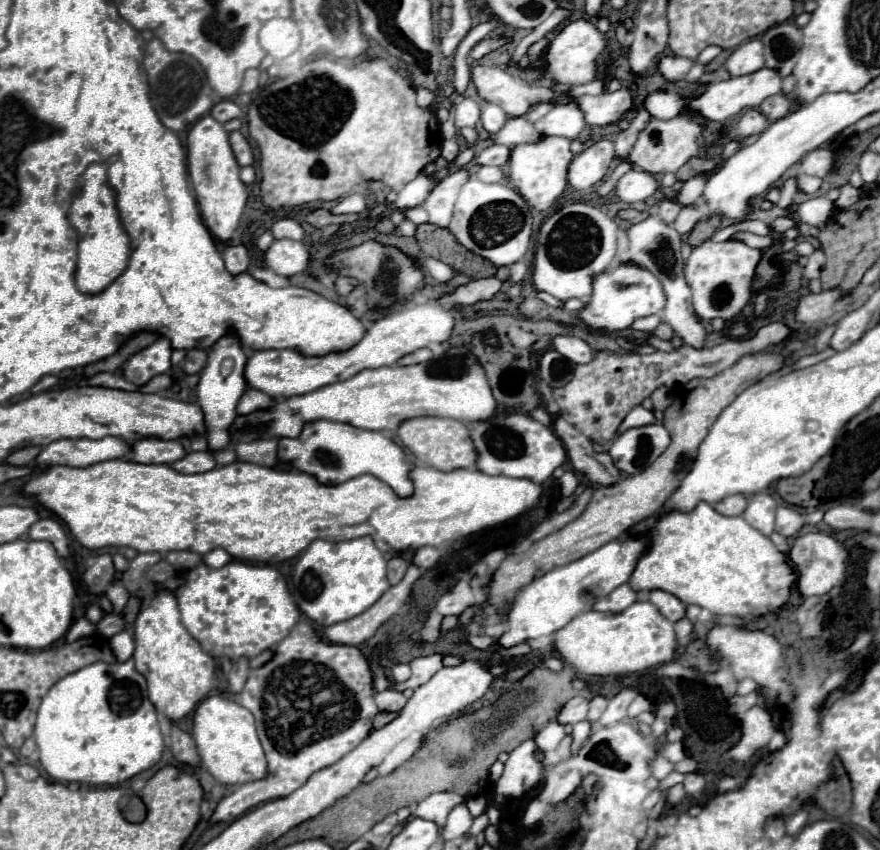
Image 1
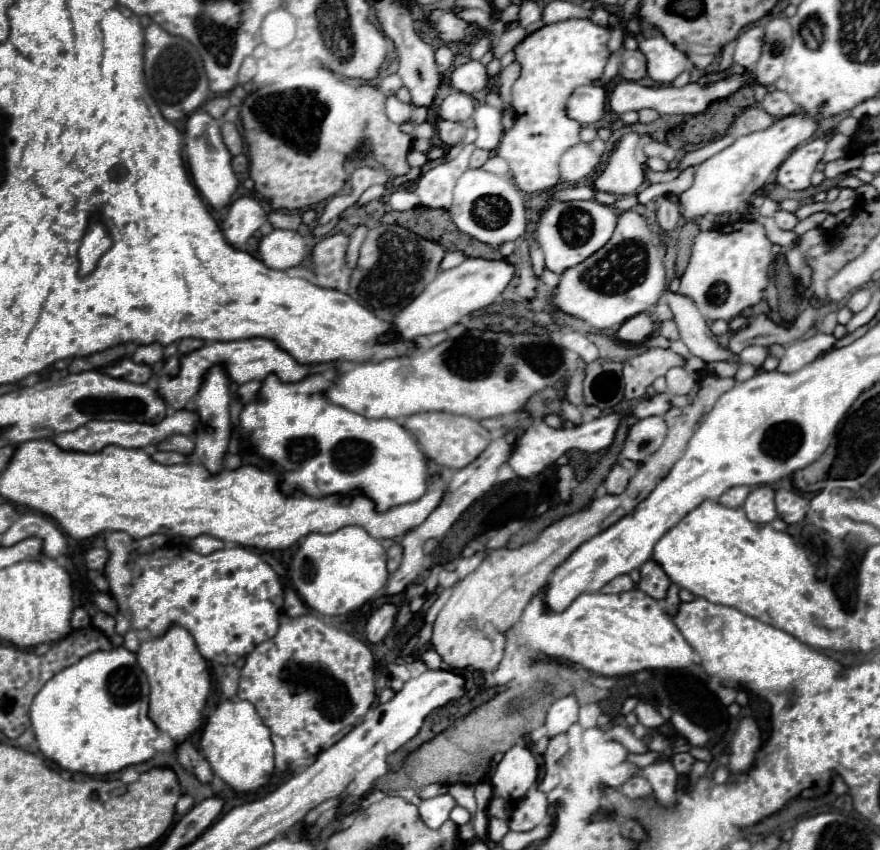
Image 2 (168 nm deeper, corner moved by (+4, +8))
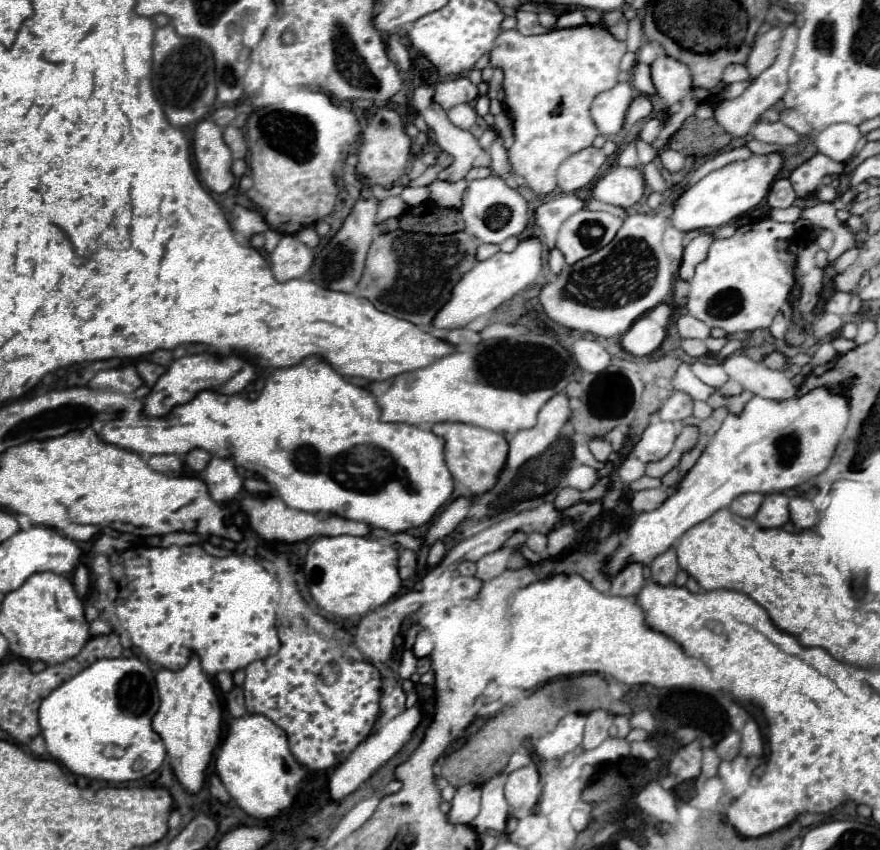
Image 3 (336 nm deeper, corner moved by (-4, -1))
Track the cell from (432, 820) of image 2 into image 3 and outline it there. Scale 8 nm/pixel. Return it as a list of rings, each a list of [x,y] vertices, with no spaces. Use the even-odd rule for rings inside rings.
[[[463,785],[457,789],[453,801],[451,801],[451,811],[449,811],[449,821],[451,823],[471,823],[481,809],[481,787],[479,785]]]

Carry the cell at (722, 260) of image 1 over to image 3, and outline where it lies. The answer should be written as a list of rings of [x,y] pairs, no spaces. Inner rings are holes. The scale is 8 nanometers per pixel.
[[[765,217],[739,227],[729,239],[715,241],[705,263],[697,265],[687,301],[689,315],[703,323],[715,321],[715,327],[721,327],[727,333],[767,329],[779,311],[789,317],[789,295],[797,285],[797,279],[777,257],[775,243],[781,237],[793,237],[795,231],[795,225],[777,223],[771,217]]]

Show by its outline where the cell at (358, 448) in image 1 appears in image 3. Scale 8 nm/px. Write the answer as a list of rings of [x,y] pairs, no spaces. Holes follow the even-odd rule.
[[[319,355],[305,357],[291,367],[275,369],[255,401],[241,395],[199,391],[189,403],[175,405],[163,417],[143,417],[131,421],[131,425],[123,419],[109,421],[101,429],[101,437],[139,455],[173,453],[183,457],[193,449],[205,449],[215,457],[231,459],[235,465],[259,473],[291,509],[337,515],[391,533],[429,523],[449,501],[455,487],[453,475],[445,465],[445,441],[439,435],[407,423],[383,423],[381,407],[373,393],[349,383]]]

